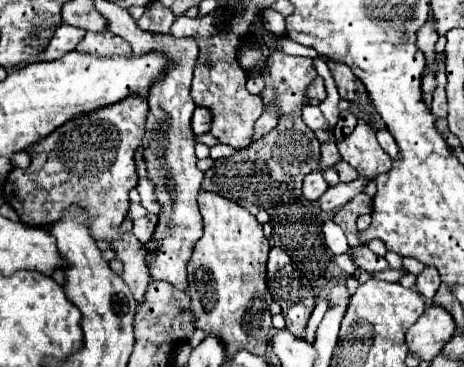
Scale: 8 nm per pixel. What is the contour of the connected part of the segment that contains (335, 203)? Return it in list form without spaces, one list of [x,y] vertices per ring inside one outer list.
[[[357,177],[351,183],[339,183],[337,187],[329,187],[323,197],[319,197],[319,207],[323,211],[335,211],[341,209],[347,201],[351,201],[355,195],[359,195],[363,191],[363,187],[367,185],[369,179],[365,177]]]

